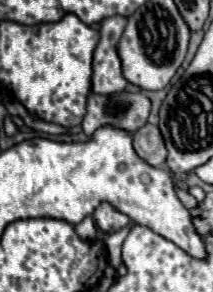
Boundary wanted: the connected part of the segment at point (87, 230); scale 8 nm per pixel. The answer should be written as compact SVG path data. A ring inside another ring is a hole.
M87 216L83 222L75 224L75 232L77 232L83 240L91 242L91 240L97 236L97 230L95 230L95 222L93 222L93 218Z

